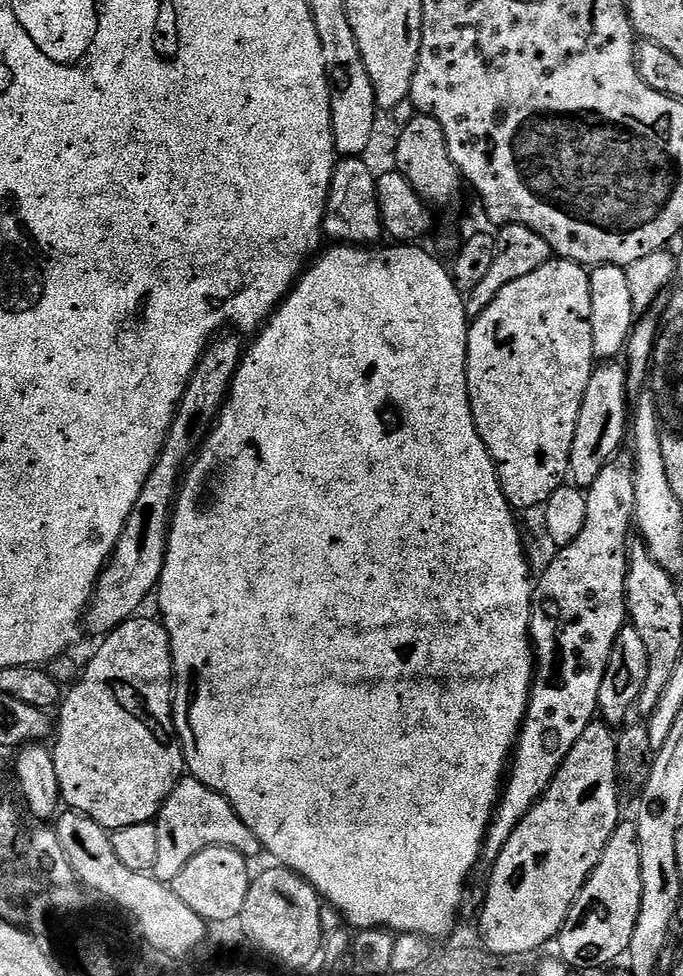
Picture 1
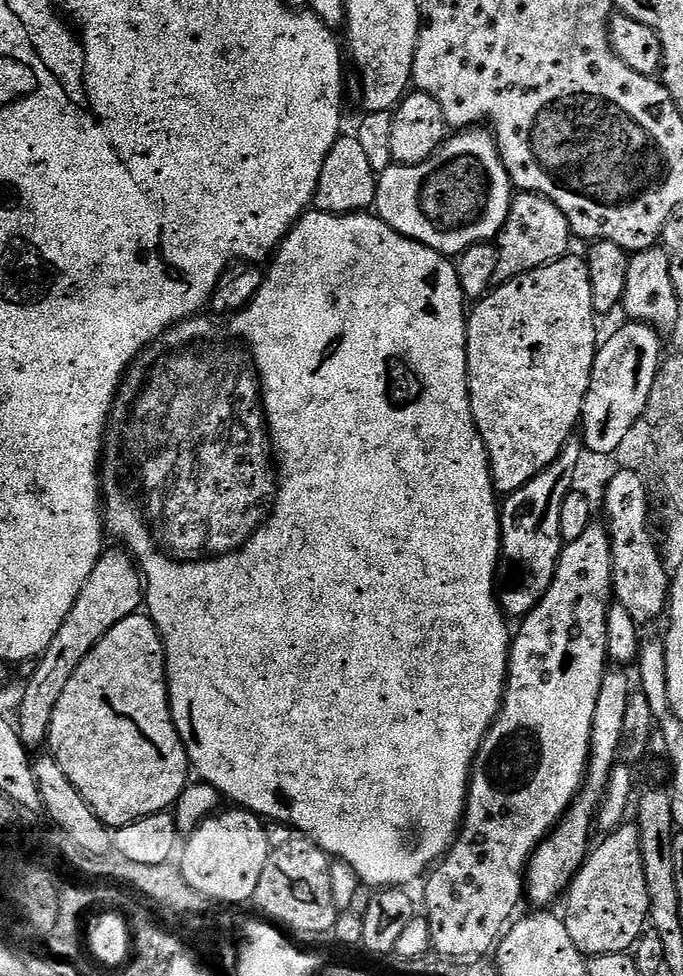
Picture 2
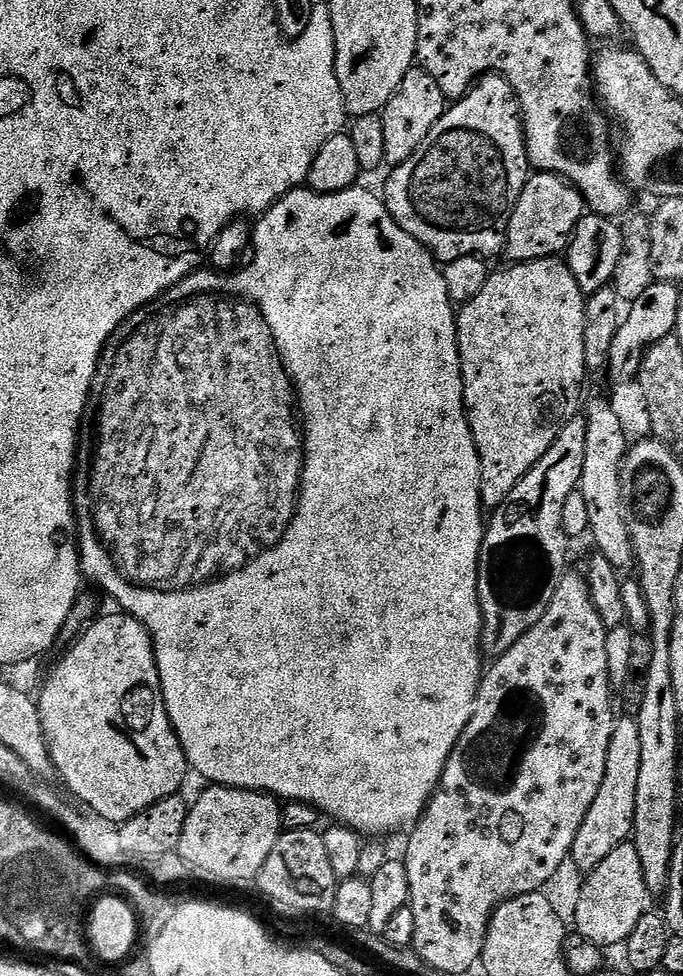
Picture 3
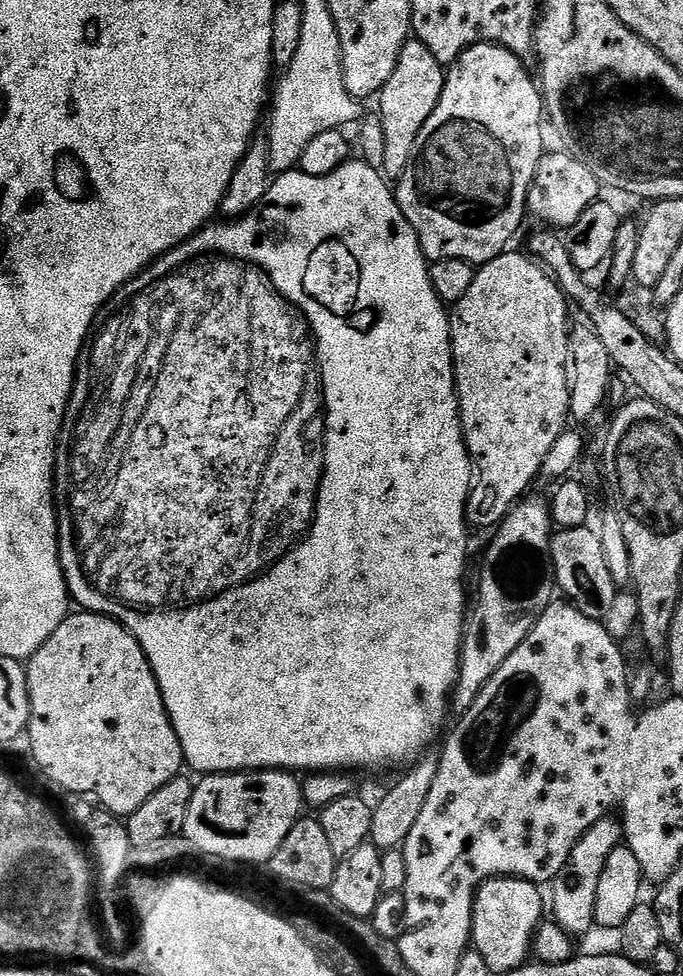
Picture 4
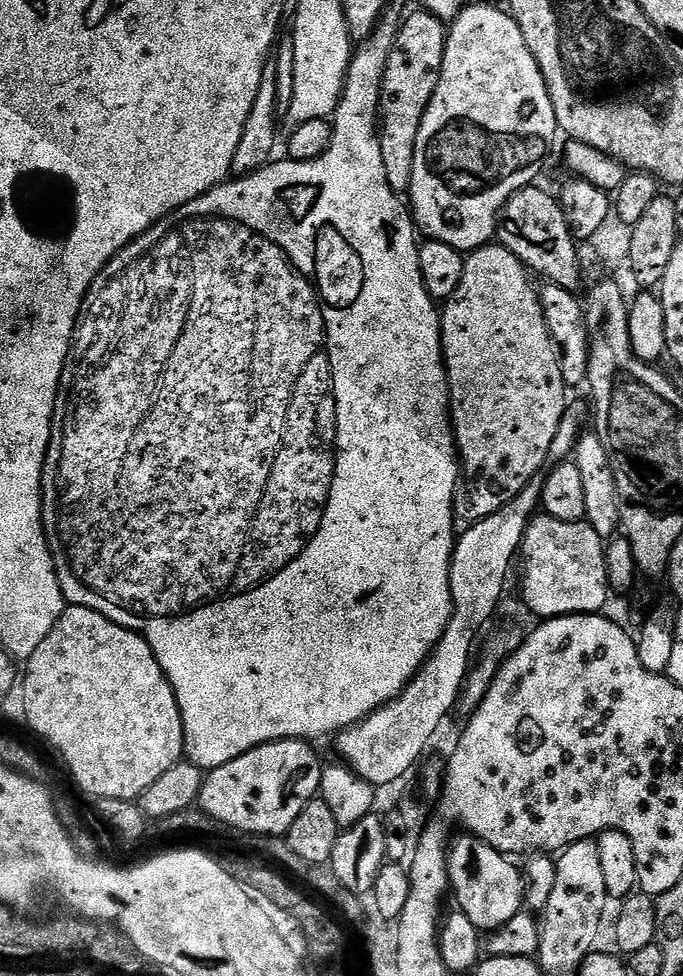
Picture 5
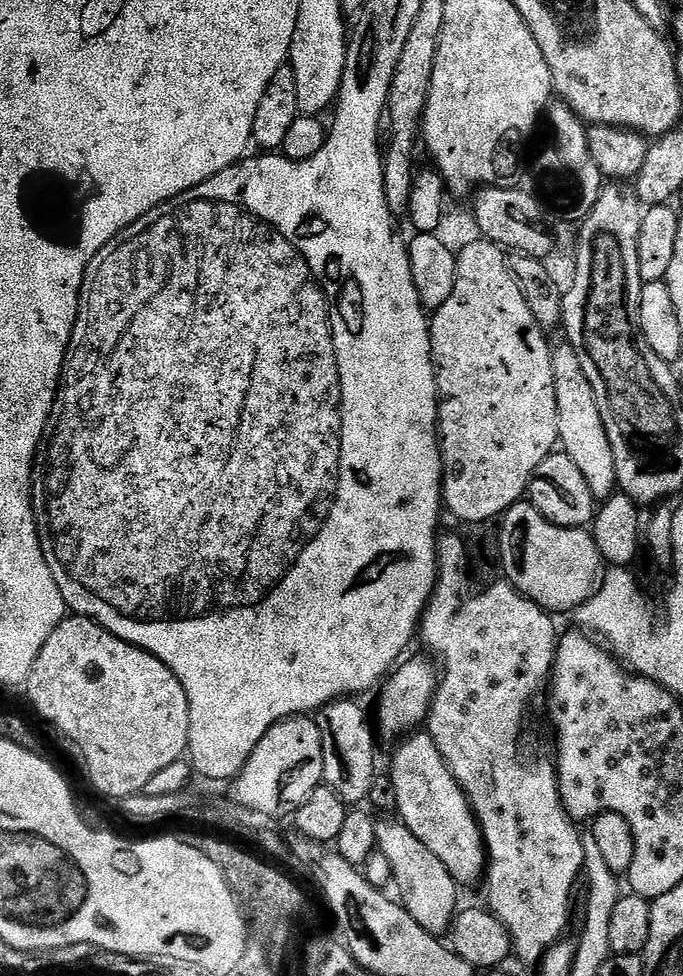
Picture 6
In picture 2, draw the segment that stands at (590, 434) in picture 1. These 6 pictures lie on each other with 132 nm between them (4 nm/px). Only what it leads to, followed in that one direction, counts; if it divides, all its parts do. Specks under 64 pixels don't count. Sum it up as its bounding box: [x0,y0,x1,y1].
[579,322,662,454]

